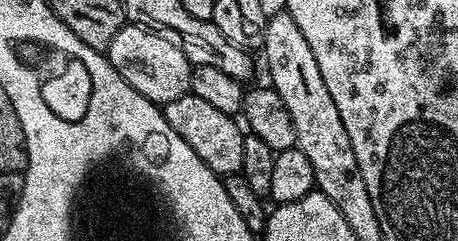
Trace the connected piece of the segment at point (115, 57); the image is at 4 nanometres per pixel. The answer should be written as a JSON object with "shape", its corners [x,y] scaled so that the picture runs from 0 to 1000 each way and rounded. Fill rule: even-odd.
{"shape":[[[275,104],[249,137],[231,224],[240,270],[249,270],[249,286],[266,303],[266,320],[275,320],[275,336],[284,336],[284,353],[293,353],[293,369],[301,369],[301,386],[332,427],[356,436],[417,382],[415,320],[424,270],[406,220],[397,220],[393,183],[365,141]]]}

